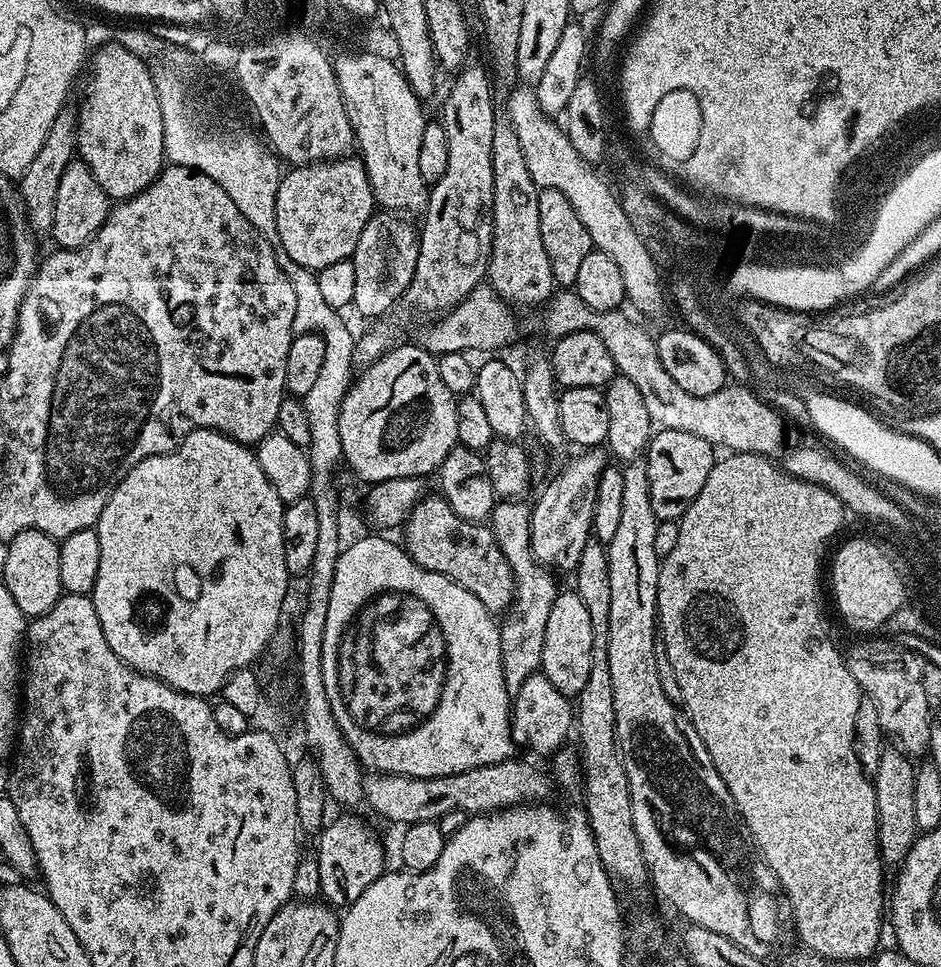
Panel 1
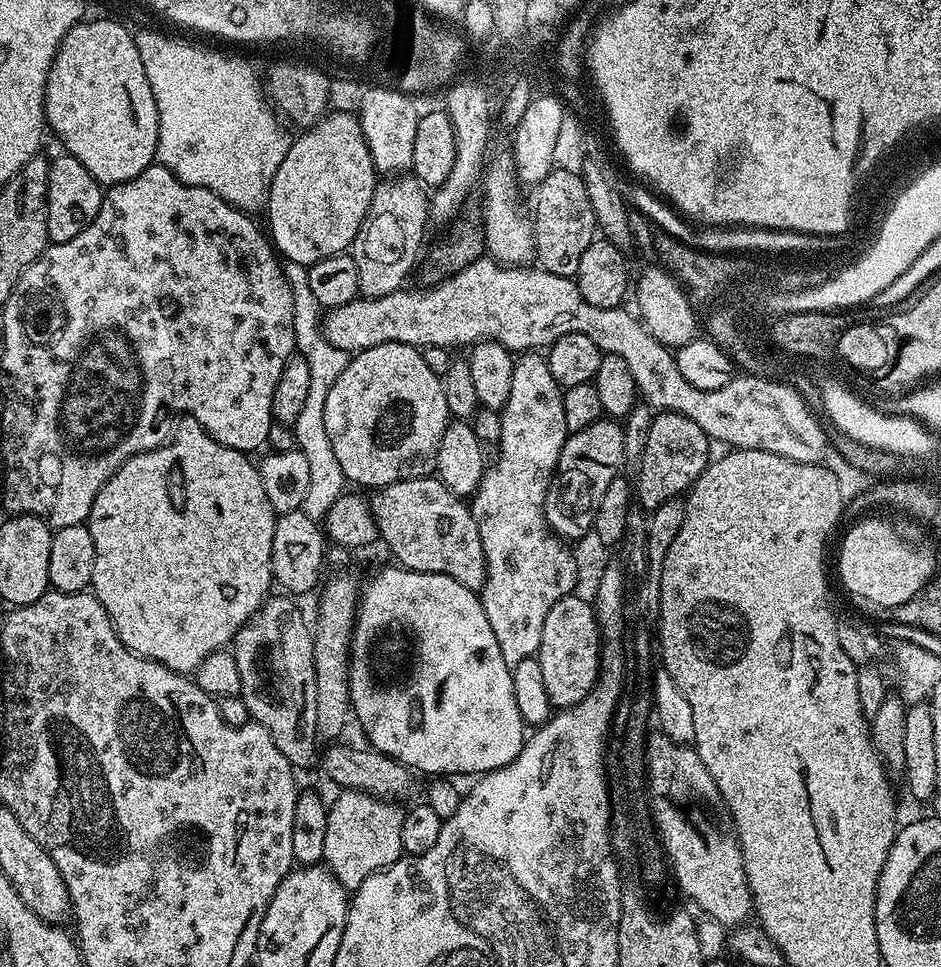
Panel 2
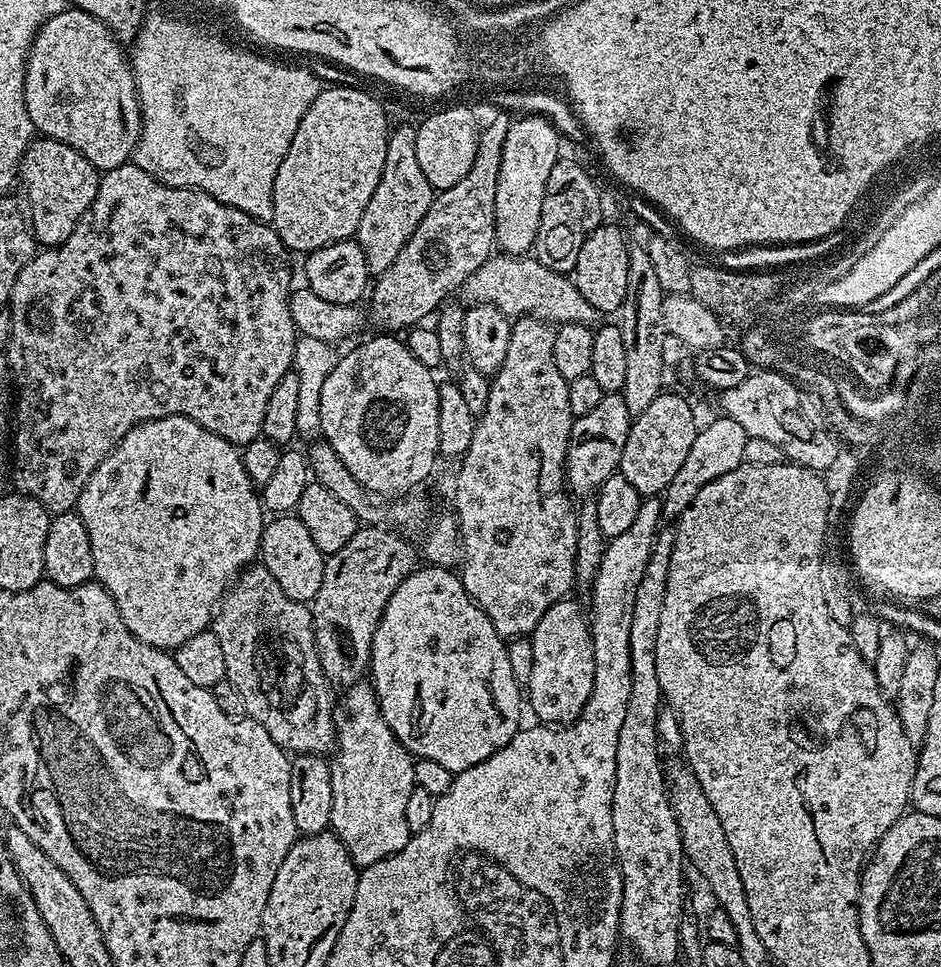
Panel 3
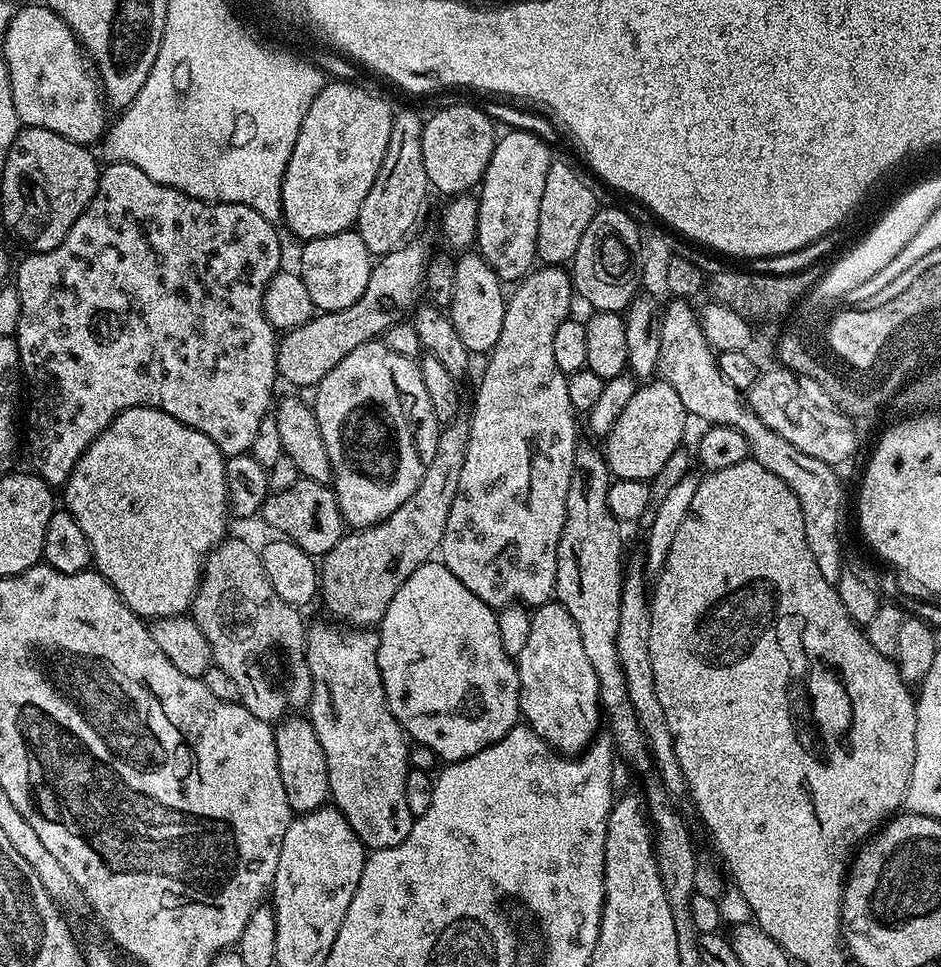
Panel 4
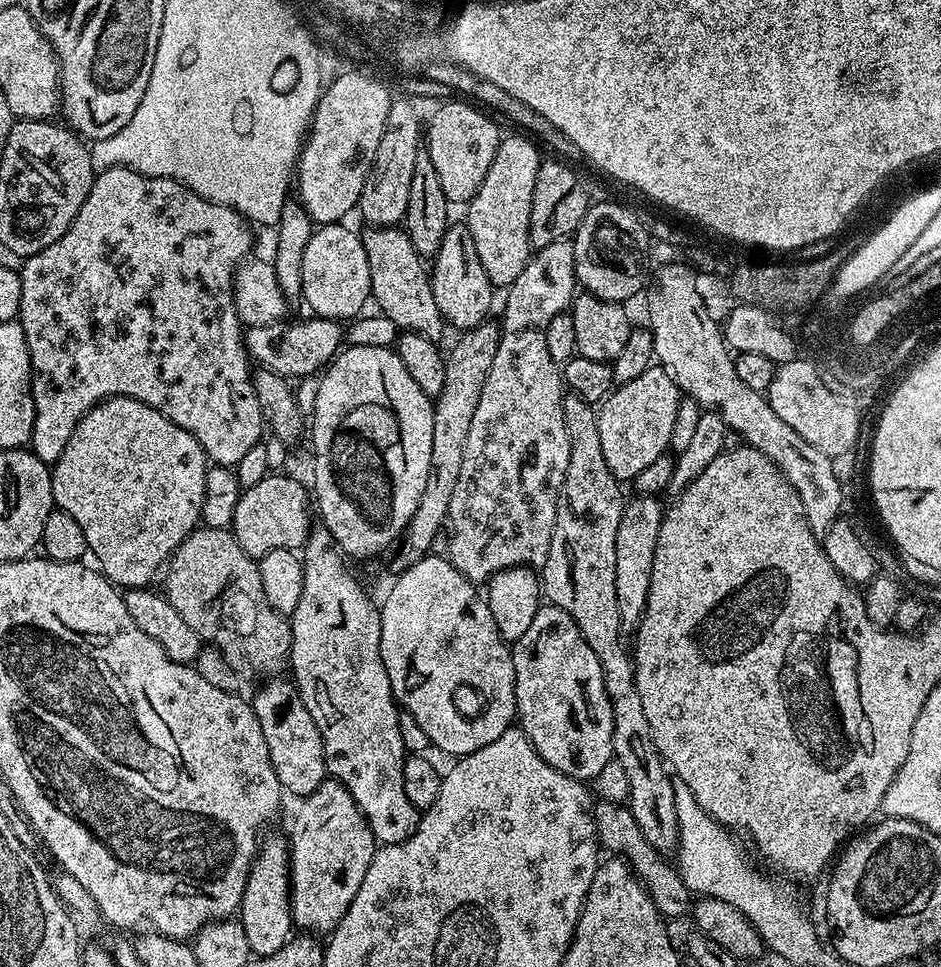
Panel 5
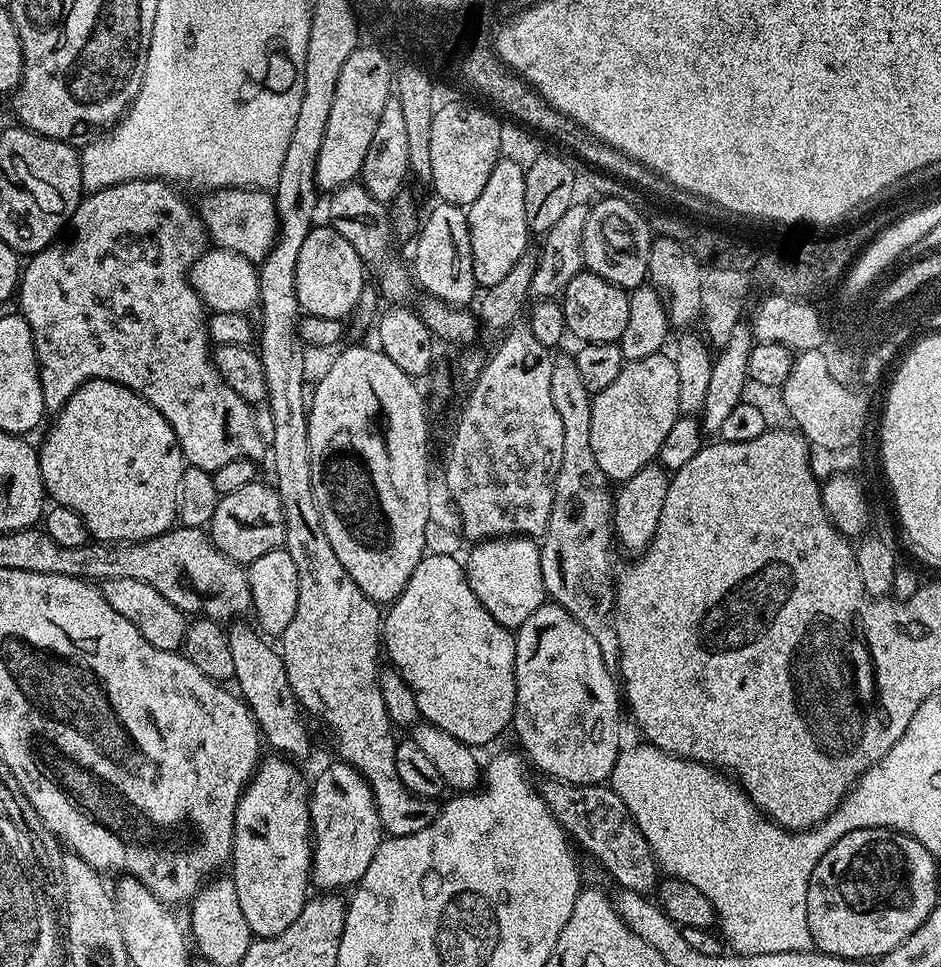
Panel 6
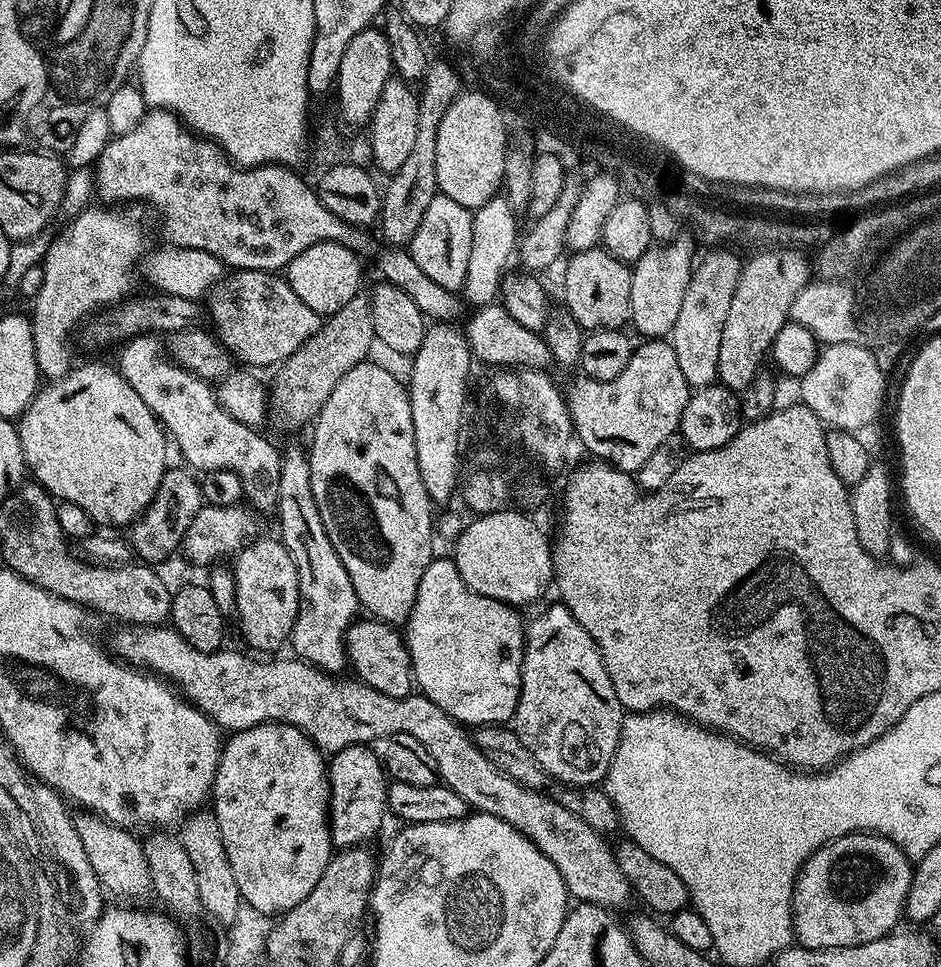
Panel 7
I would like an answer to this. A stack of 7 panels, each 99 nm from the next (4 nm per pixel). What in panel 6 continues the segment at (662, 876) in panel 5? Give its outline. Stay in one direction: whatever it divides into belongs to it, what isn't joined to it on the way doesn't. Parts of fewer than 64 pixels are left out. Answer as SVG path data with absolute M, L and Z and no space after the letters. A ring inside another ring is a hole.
M551 778L541 779L541 784L538 784L538 791L540 796L544 800L546 806L553 814L553 818L560 823L561 827L564 828L565 832L577 845L581 844L582 847L586 848L600 863L605 864L608 867L609 872L613 878L620 882L619 887L628 892L638 892L641 894L652 894L657 891L658 881L662 876L662 869L656 862L656 856L650 850L650 842L646 842L646 838L642 834L642 830L638 830L638 822L634 822L634 818L630 814L630 810L626 810L626 802L622 802L622 798L618 798L618 794L612 787L607 783L602 784L571 784L565 780L554 780Z

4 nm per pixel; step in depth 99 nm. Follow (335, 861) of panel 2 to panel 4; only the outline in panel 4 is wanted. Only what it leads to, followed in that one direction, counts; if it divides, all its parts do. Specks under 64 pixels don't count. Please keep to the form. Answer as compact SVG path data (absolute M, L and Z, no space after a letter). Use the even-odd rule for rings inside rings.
M331 623L316 624L313 628L311 625L306 632L306 662L310 666L312 679L312 701L306 712L325 754L330 800L350 822L354 834L358 834L365 849L398 846L410 834L414 819L410 814L410 806L406 806L410 744L404 727L394 718L388 699L384 697L382 674L378 666L380 638L372 630Z

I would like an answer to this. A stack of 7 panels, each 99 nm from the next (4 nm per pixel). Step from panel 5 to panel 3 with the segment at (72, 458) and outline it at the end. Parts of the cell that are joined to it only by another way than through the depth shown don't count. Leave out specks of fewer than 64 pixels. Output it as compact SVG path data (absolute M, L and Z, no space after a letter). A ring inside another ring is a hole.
M163 416L134 425L124 435L122 442L118 442L116 449L96 465L94 474L90 474L74 510L86 526L86 534L90 534L90 554L94 554L95 579L114 598L130 634L161 650L180 648L190 638L194 638L194 634L205 631L211 625L221 596L241 571L259 557L260 539L266 523L266 509L261 503L261 493L246 474L241 449L226 438L206 430L188 416Z

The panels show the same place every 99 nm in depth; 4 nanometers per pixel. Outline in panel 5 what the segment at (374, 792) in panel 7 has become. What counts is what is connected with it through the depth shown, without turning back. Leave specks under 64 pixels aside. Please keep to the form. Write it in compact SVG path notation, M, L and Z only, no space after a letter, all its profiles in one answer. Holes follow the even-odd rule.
M325 778L313 793L299 801L300 809L292 820L290 895L292 922L297 929L312 934L331 934L346 914L366 870L376 853L378 842L362 814L358 802L337 780Z

